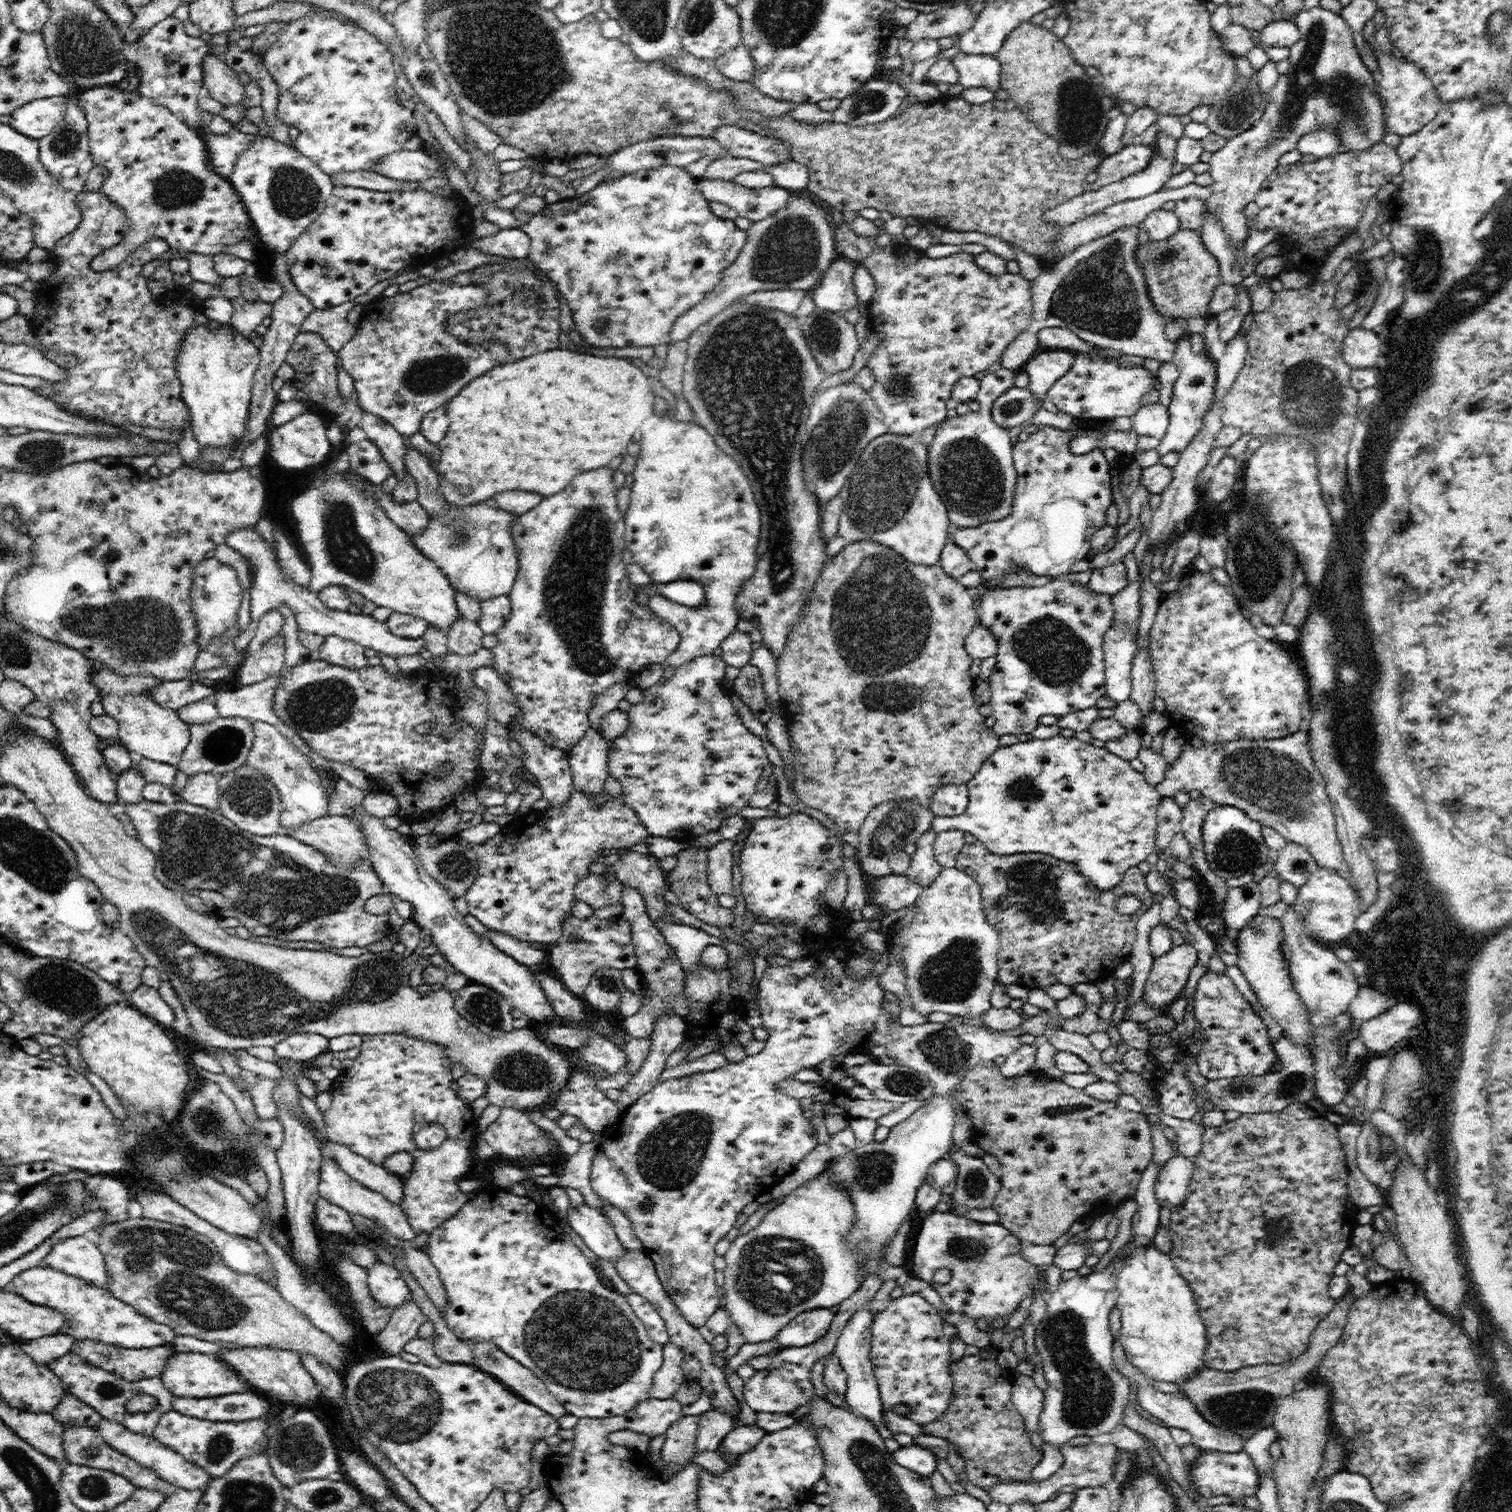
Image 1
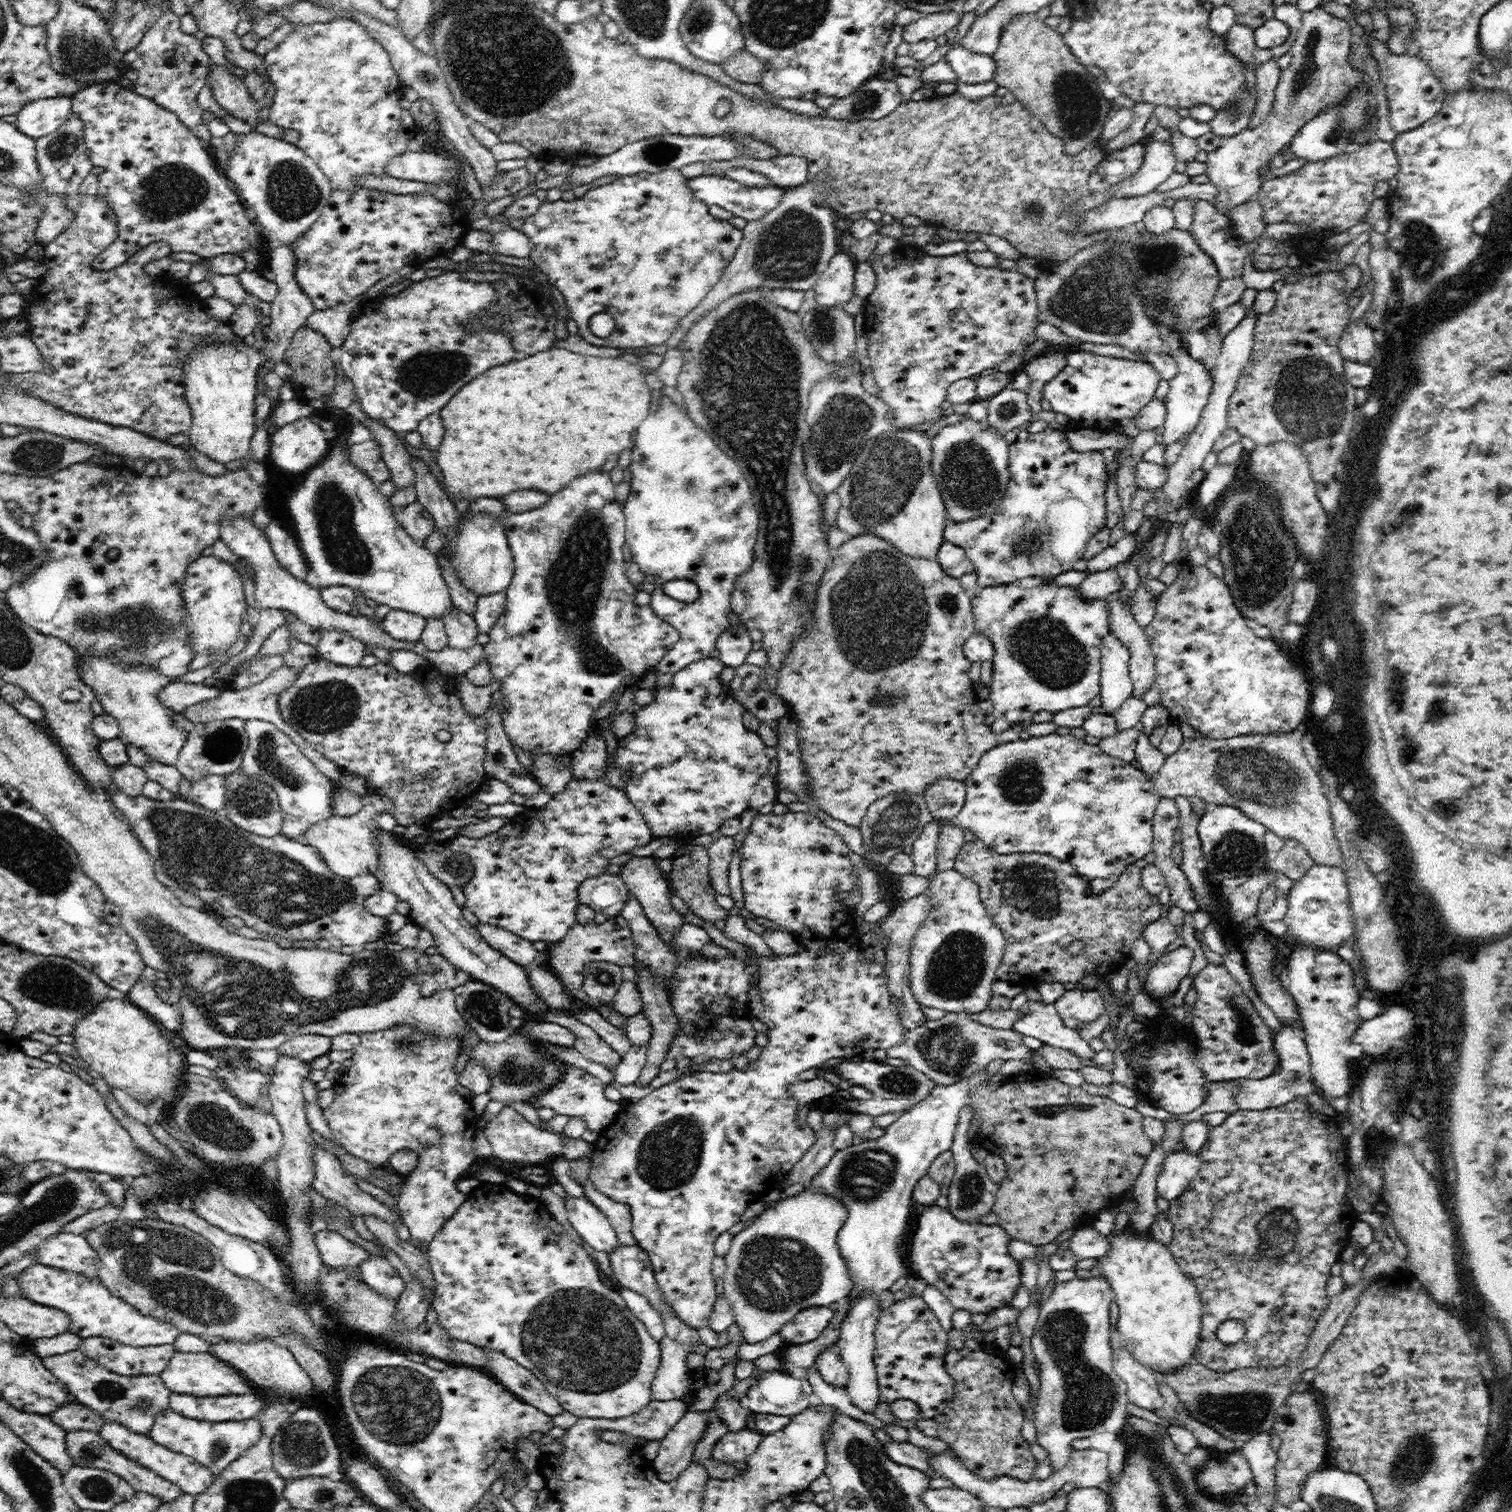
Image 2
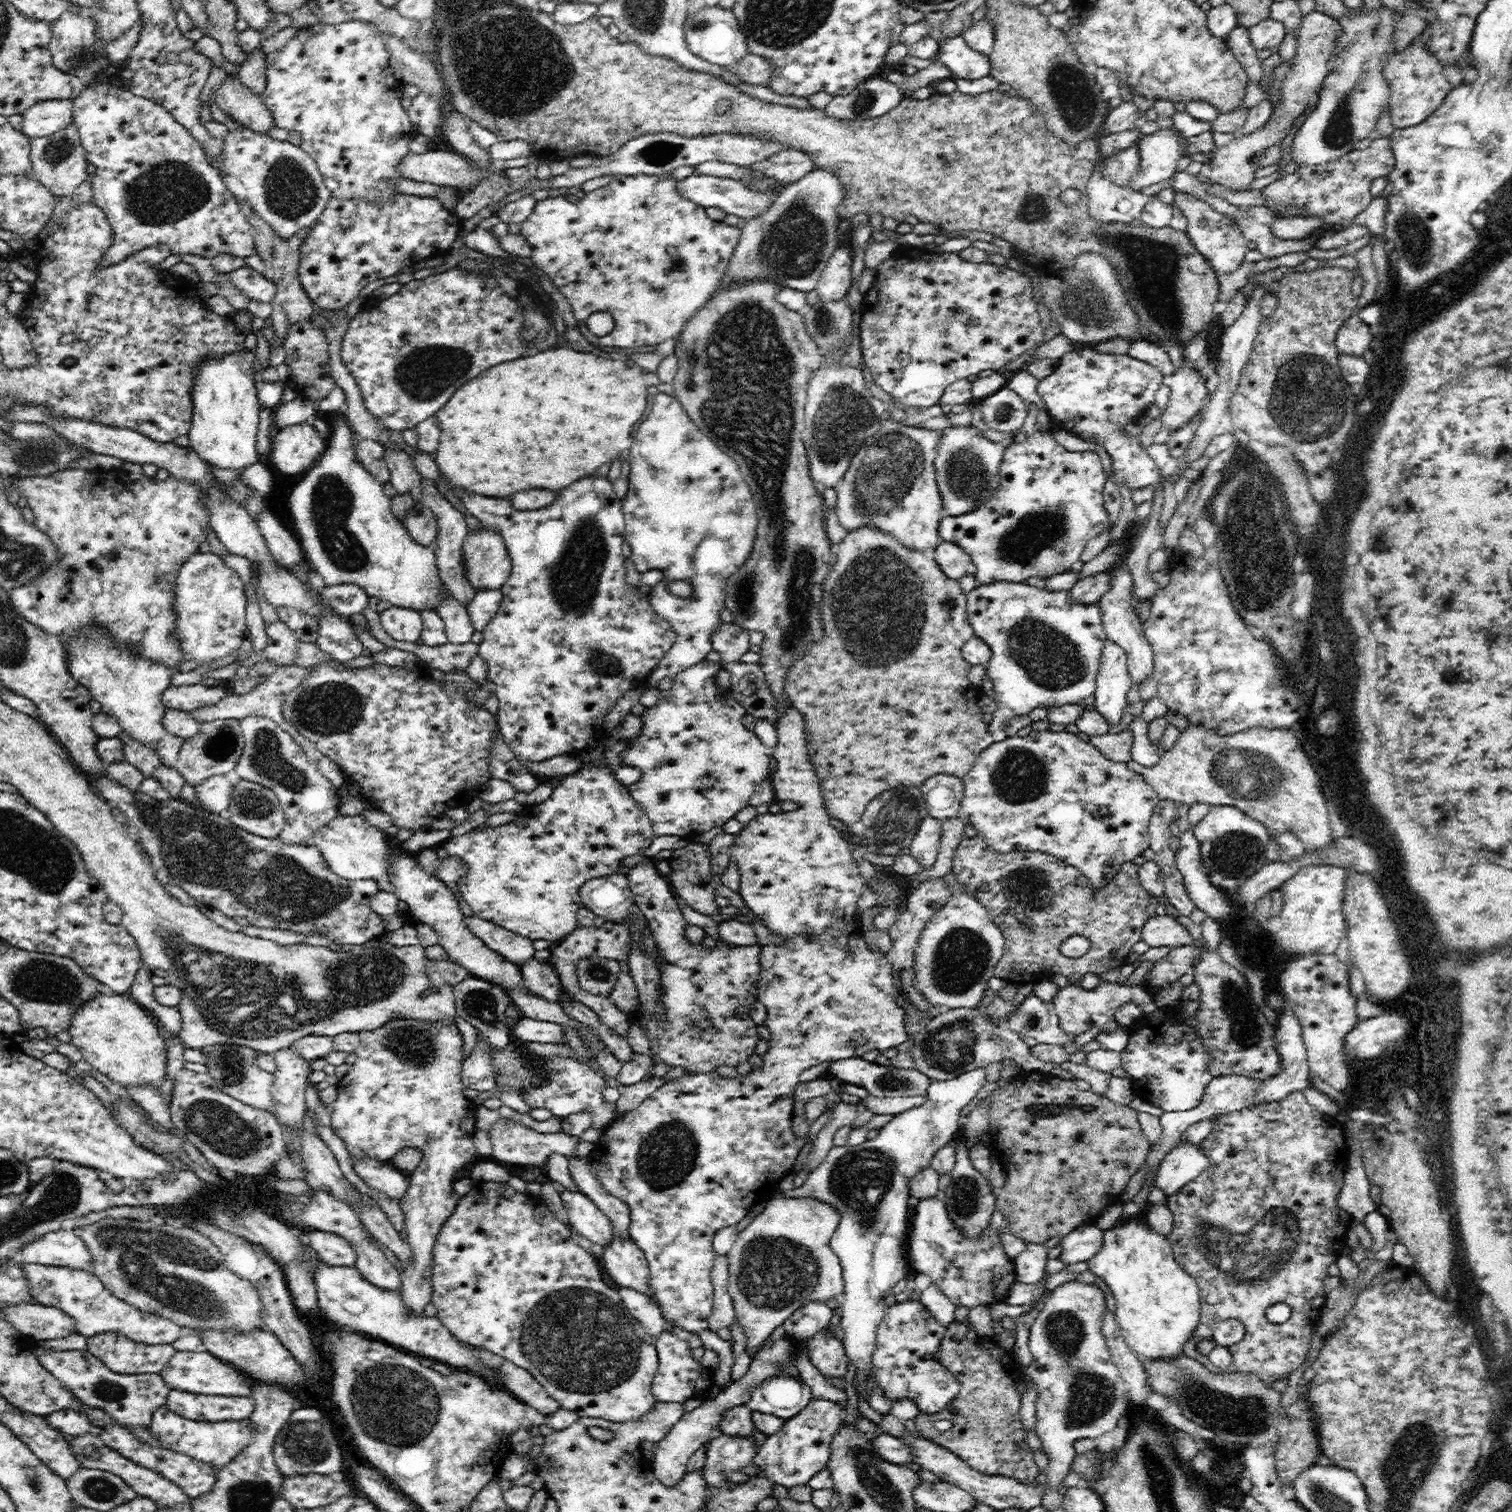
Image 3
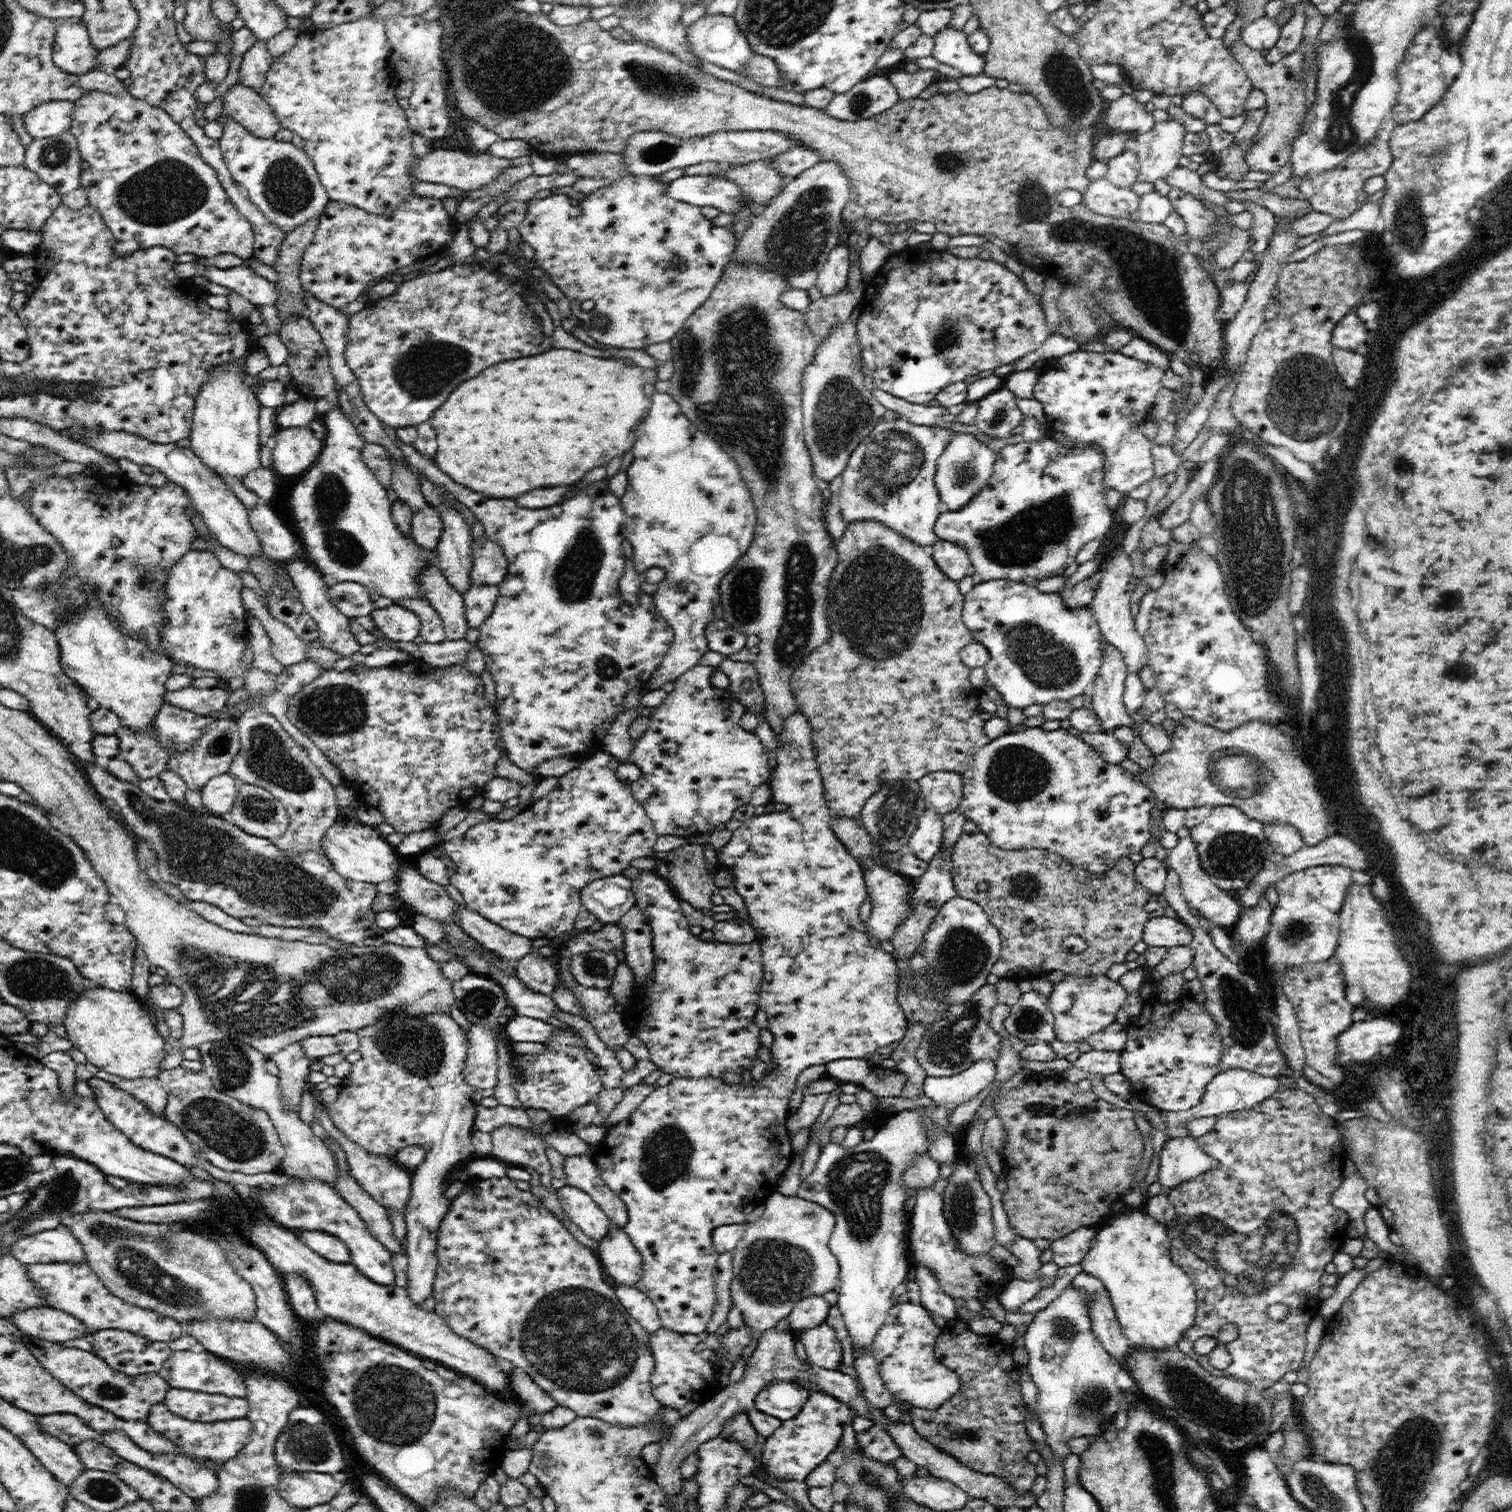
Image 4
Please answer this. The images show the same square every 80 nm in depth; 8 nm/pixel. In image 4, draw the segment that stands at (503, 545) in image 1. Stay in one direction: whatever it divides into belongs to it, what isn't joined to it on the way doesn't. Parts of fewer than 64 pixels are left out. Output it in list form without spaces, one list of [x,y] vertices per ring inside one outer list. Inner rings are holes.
[[[484,534],[470,542],[470,578],[477,586],[500,586],[508,574],[508,557],[497,540]]]

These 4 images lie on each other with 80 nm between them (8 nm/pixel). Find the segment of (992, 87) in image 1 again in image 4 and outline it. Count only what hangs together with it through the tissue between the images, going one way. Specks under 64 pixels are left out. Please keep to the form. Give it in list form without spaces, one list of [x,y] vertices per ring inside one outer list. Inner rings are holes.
[[[946,27],[935,39],[933,56],[938,62],[958,70],[963,77],[985,72],[985,55],[976,52],[966,41],[966,33]]]

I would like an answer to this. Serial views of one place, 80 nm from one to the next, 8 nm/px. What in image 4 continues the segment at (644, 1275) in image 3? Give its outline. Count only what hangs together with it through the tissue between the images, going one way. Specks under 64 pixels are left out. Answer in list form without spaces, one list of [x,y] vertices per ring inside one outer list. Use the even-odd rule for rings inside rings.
[[[611,1227],[606,1239],[595,1250],[603,1269],[620,1286],[640,1288],[644,1278],[643,1254],[625,1230]]]

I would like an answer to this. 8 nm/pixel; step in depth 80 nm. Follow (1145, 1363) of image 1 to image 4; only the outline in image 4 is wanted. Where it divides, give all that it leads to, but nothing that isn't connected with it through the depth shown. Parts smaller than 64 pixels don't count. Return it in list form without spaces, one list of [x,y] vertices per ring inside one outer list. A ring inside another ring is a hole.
[[[1124,1207],[1121,1212],[1112,1215],[1100,1230],[1088,1258],[1081,1263],[1083,1271],[1097,1277],[1104,1283],[1111,1304],[1115,1308],[1115,1315],[1121,1326],[1122,1333],[1133,1351],[1150,1350],[1163,1351],[1174,1349],[1180,1340],[1192,1330],[1198,1312],[1198,1288],[1183,1269],[1180,1269],[1172,1259],[1171,1240],[1167,1230],[1154,1222],[1142,1208],[1128,1210]]]

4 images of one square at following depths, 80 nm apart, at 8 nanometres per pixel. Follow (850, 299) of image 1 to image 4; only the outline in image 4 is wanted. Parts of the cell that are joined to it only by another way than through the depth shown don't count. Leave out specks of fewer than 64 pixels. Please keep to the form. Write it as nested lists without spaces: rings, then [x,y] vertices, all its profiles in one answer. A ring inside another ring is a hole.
[[[838,245],[829,254],[815,284],[822,298],[832,298],[847,290],[848,270],[852,264],[850,246]]]

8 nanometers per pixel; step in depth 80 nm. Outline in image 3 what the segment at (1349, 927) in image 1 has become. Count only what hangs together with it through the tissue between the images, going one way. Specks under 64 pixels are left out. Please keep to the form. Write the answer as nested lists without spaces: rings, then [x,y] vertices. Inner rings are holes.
[[[1309,864],[1307,867],[1300,868],[1297,873],[1291,877],[1281,887],[1283,892],[1283,911],[1281,912],[1281,921],[1284,928],[1274,935],[1274,941],[1280,949],[1283,949],[1288,955],[1292,954],[1335,954],[1339,944],[1348,940],[1348,923],[1346,910],[1343,909],[1345,899],[1346,871],[1339,864]]]

